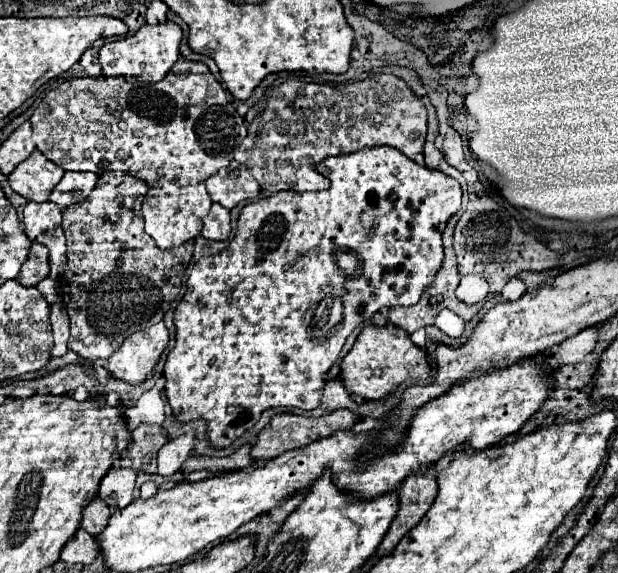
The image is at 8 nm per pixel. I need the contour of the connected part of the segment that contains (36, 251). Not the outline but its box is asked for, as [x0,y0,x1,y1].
[17,242,49,286]

